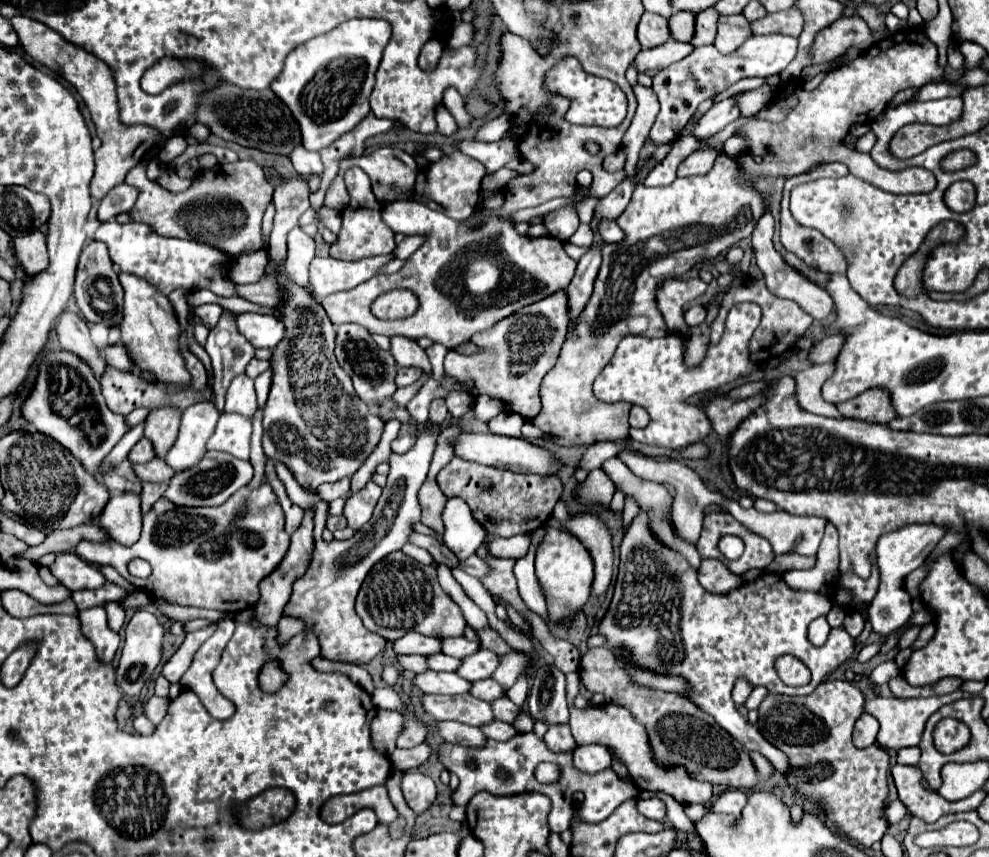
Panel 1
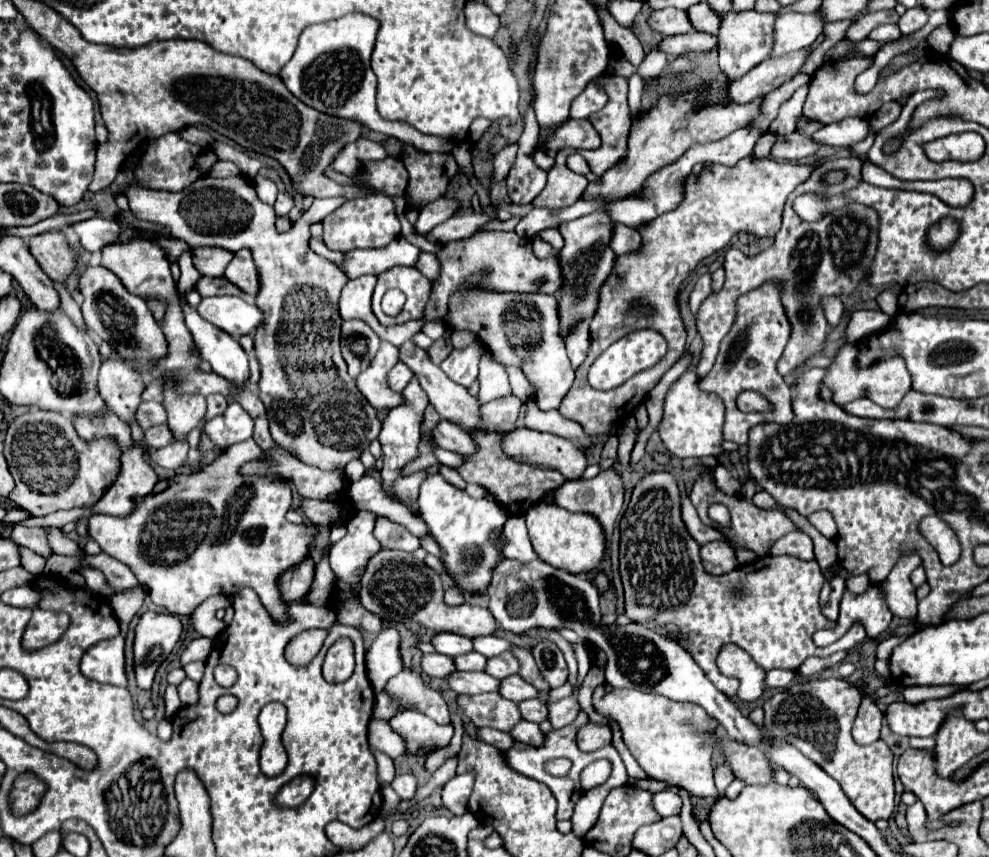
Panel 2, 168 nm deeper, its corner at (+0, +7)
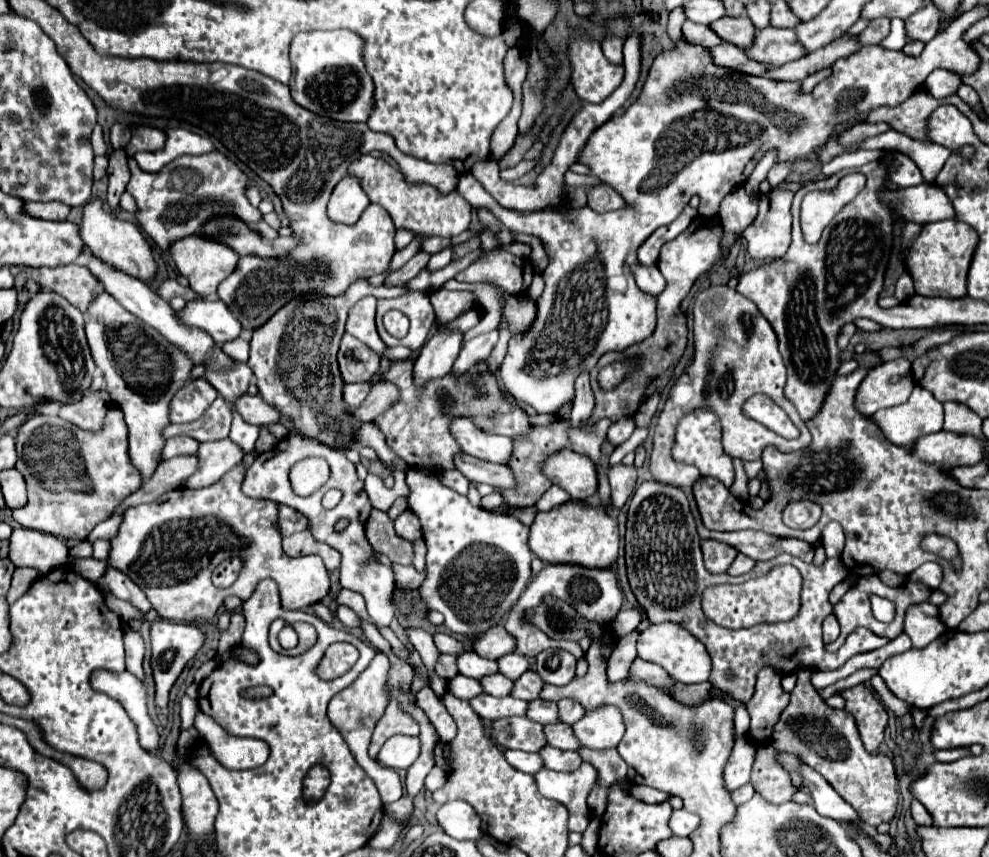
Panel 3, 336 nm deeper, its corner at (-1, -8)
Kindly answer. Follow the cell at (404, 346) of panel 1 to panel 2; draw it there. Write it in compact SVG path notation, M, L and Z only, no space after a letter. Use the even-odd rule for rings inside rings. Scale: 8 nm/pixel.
M404 342L400 346L400 360L416 374L420 386L424 388L424 392L430 398L430 404L434 404L434 408L438 410L438 414L458 426L464 426L466 432L474 432L476 424L480 422L480 414L478 414L478 402L476 398L472 398L468 394L468 390L464 390L460 384L452 382L448 376L444 376L444 372L430 360L426 350L420 350L414 342Z

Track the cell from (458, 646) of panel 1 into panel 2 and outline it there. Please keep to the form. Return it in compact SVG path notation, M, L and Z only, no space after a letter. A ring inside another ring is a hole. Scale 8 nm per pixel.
M478 636L478 638L472 638L472 646L476 652L480 652L482 656L486 658L492 658L496 656L498 652L506 652L510 650L510 642L498 638L498 636Z

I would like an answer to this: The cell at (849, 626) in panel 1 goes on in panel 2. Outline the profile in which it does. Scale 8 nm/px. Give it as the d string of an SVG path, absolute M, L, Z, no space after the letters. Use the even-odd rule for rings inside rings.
M872 584L864 594L854 596L850 592L844 592L844 598L840 602L840 618L838 626L832 630L818 630L814 634L814 642L818 646L828 646L836 642L840 636L844 636L854 622L860 622L870 638L880 636L892 620L892 614L888 608L884 608L884 600L880 600L880 588Z

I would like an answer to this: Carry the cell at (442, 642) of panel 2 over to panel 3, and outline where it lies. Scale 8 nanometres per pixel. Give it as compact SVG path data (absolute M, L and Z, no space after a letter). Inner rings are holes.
M473 651L465 653L465 655L459 655L457 657L457 667L459 667L459 673L465 675L465 677L473 677L473 679L481 679L485 675L493 675L499 671L497 667L497 661L489 661Z

